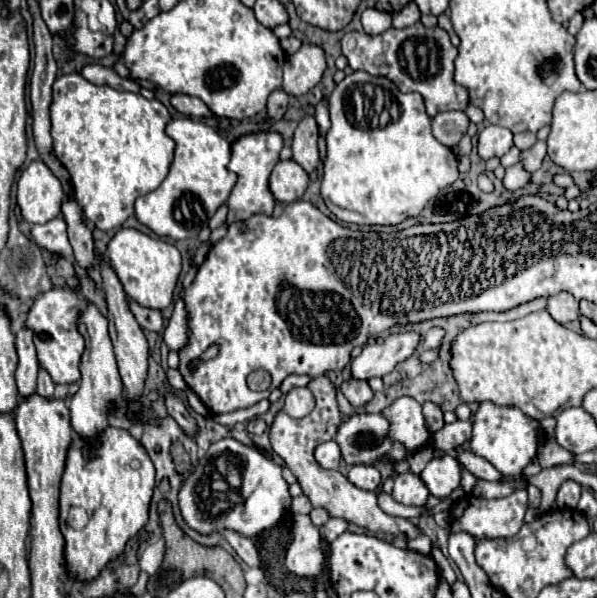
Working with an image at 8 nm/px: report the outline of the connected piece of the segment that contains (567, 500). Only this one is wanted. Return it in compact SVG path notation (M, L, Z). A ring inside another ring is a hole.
M565 481L557 491L557 507L559 509L575 509L579 503L581 485L575 481Z

